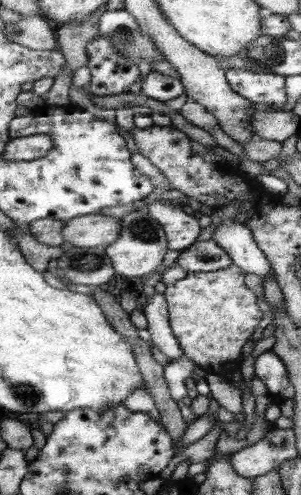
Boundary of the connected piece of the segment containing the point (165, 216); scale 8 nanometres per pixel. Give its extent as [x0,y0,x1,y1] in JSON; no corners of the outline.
[146,200,202,251]

